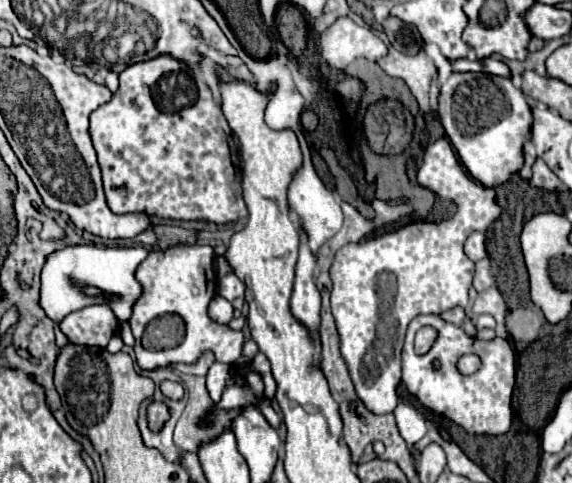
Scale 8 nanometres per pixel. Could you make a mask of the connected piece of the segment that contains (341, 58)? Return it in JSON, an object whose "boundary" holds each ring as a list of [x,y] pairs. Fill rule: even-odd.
{"boundary":[[[339,18],[321,36],[321,56],[331,68],[343,70],[355,58],[379,60],[387,54],[385,44],[373,36],[371,28],[357,26],[351,18]]]}

